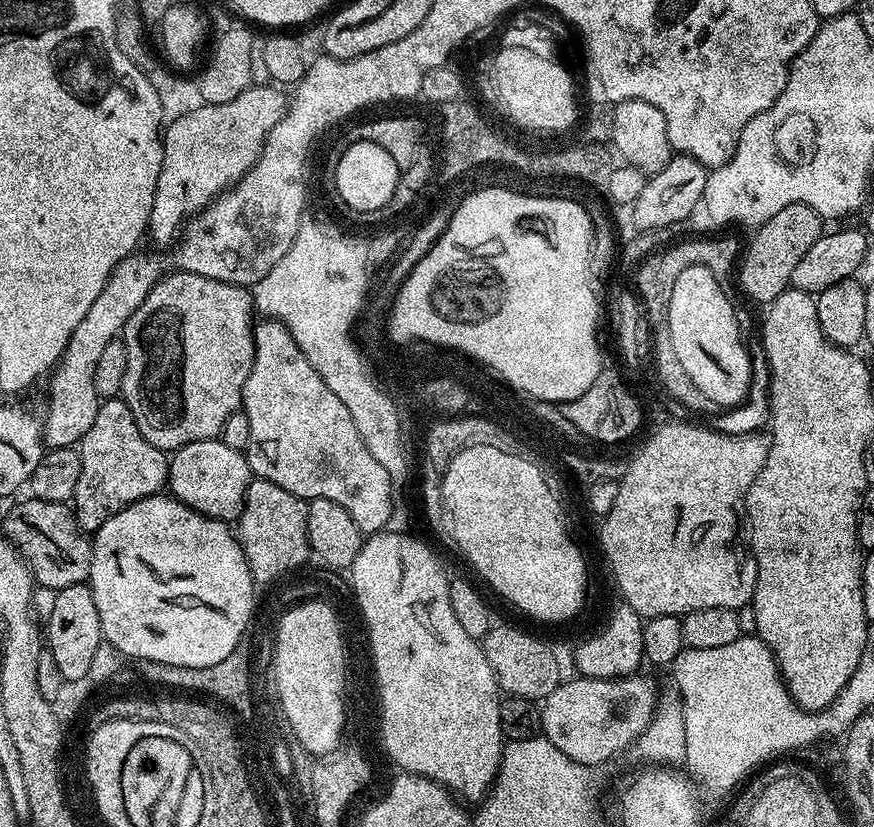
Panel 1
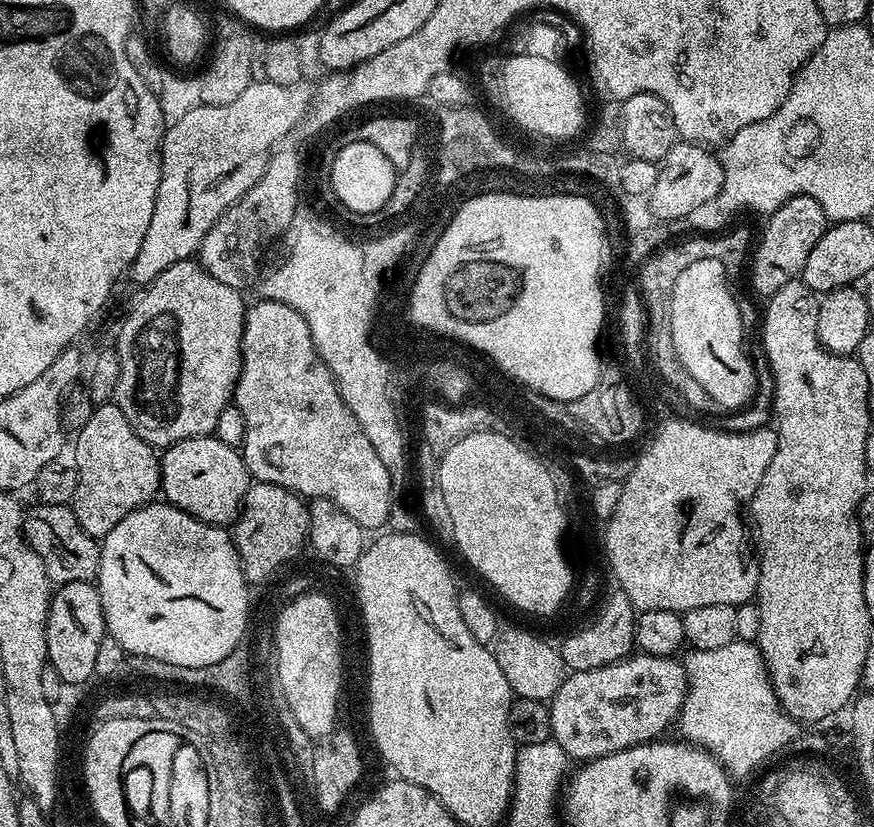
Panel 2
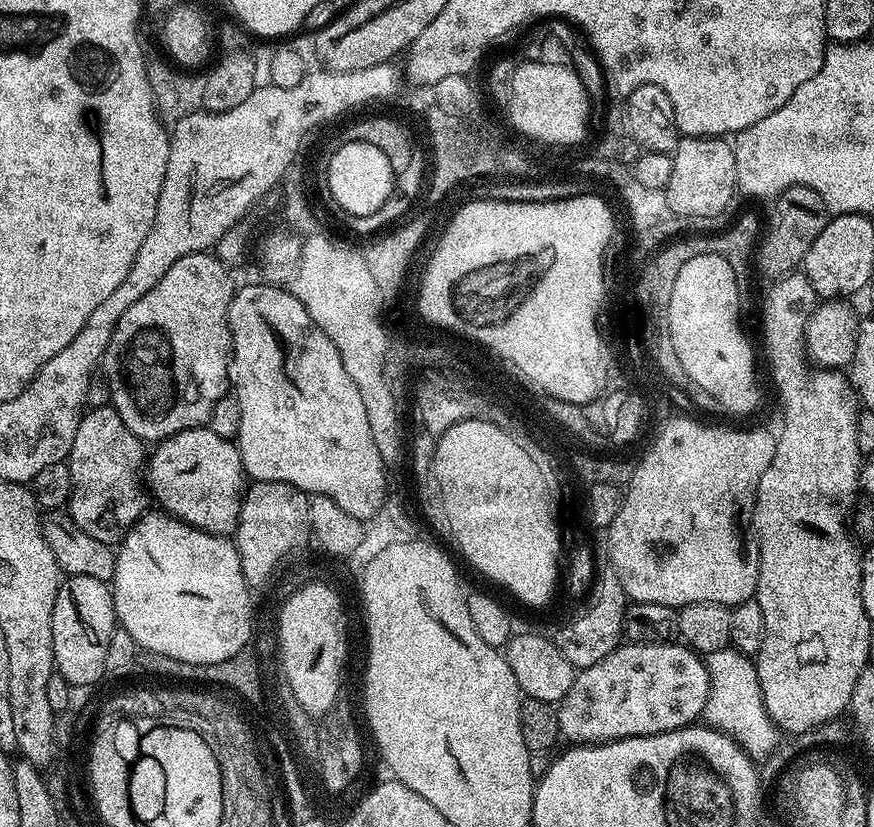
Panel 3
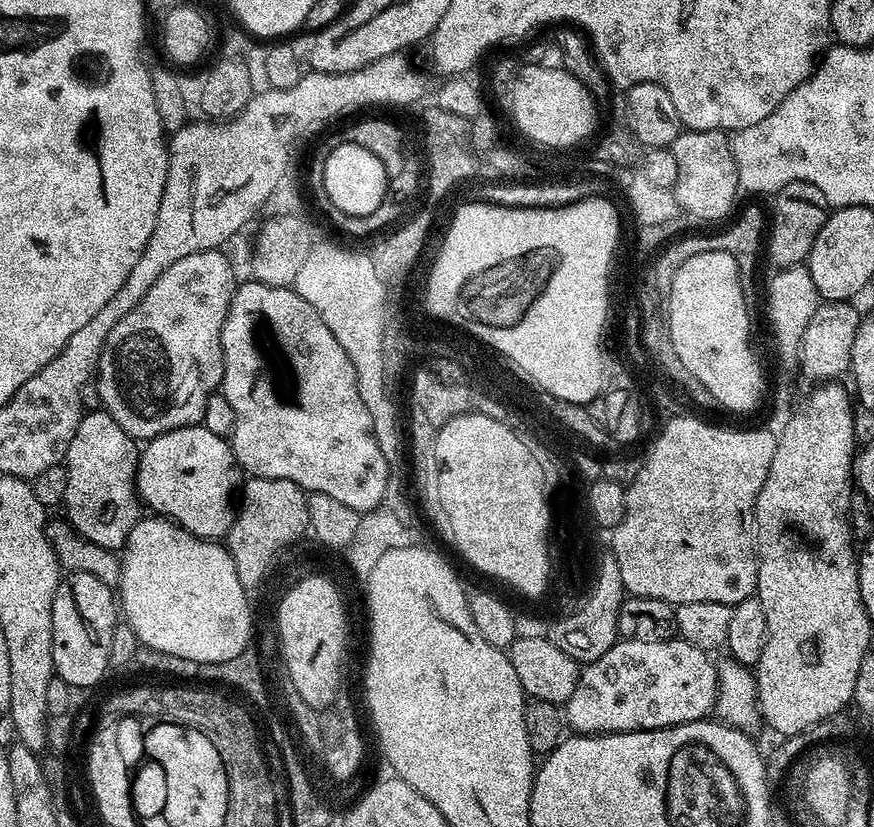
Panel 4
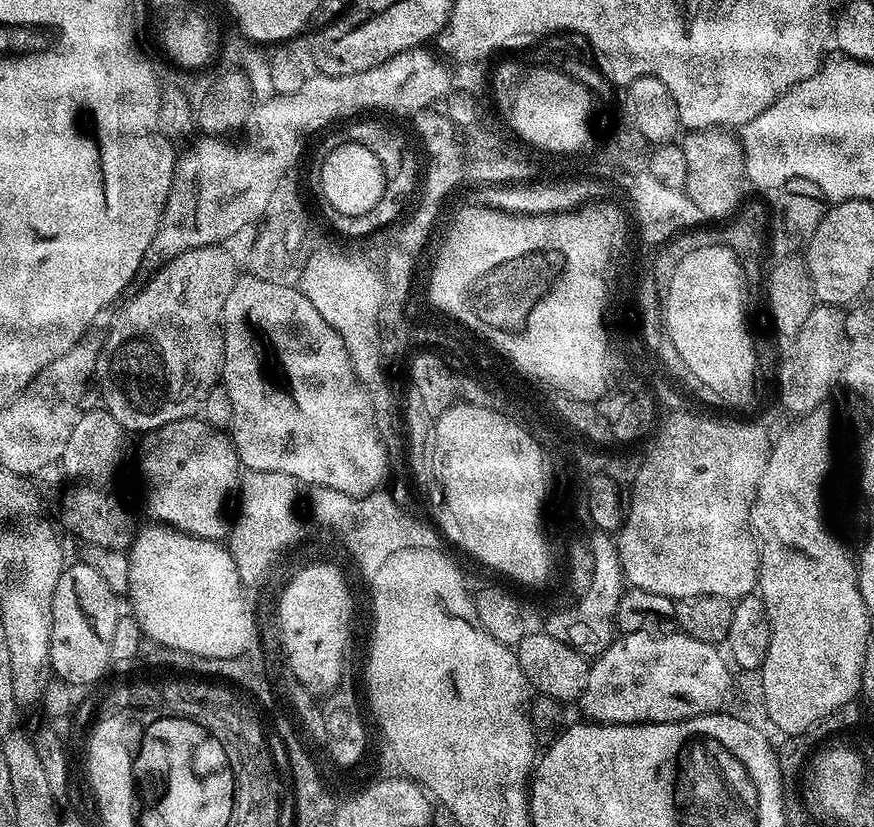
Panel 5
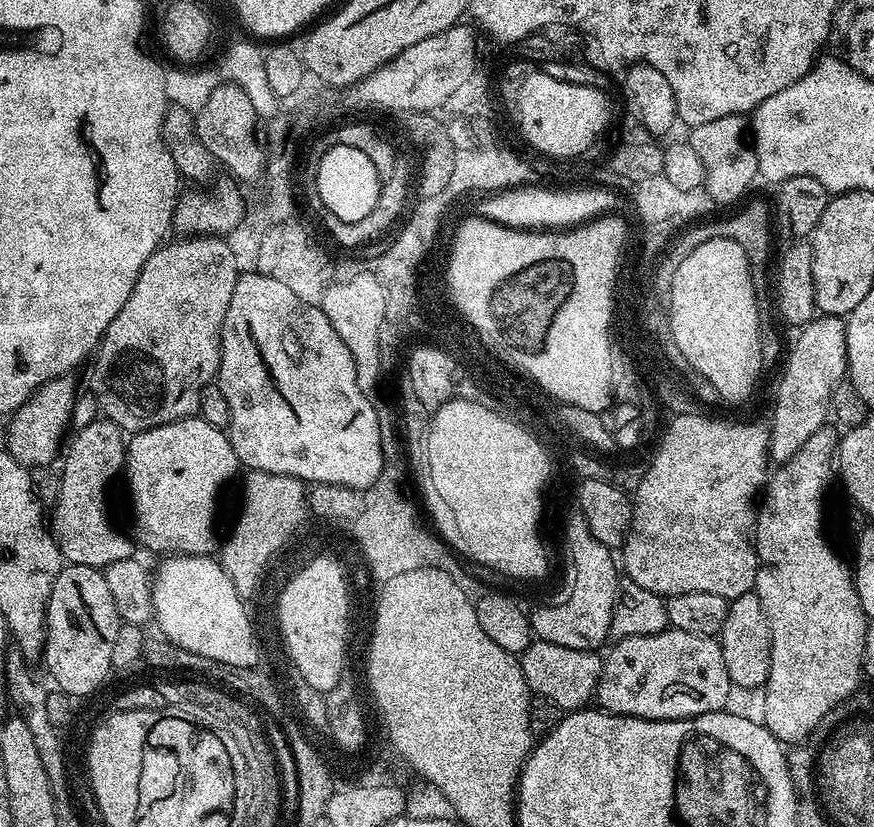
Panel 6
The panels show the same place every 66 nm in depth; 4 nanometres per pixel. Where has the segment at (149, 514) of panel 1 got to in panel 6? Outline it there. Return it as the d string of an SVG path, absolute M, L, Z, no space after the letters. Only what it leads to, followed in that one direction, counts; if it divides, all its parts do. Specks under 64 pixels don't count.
M175 554L169 555L160 564L160 569L154 572L154 579L152 581L152 614L154 617L154 624L157 624L164 633L163 639L169 643L180 647L184 651L193 652L196 655L201 655L211 661L213 665L226 666L229 664L229 669L232 670L248 670L253 667L261 659L262 653L256 649L256 636L252 633L252 620L248 617L248 612L244 609L245 601L238 594L238 590L234 586L234 582L230 582L230 578L226 574L226 570L220 565L219 559L212 556L178 556Z

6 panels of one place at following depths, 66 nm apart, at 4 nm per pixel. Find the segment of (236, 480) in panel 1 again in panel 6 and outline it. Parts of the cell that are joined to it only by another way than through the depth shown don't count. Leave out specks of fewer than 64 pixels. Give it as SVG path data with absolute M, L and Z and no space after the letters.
M194 415L194 416L186 416L183 420L175 420L174 422L170 422L169 424L163 424L162 426L154 426L153 428L148 428L145 432L137 432L135 435L131 437L127 441L126 444L126 451L124 454L124 466L122 469L122 476L123 479L128 479L128 496L132 499L132 516L136 519L136 536L135 539L138 541L140 539L140 544L144 548L149 548L152 552L164 552L160 554L175 554L178 556L212 556L213 553L217 551L218 548L218 536L216 540L216 507L220 504L220 491L223 490L224 487L227 486L228 483L231 482L232 479L236 476L236 468L238 469L238 461L236 455L234 454L234 446L232 445L232 441L228 438L228 433L225 429L222 428L215 428L214 426L210 426L210 422L206 422L201 418L201 416Z

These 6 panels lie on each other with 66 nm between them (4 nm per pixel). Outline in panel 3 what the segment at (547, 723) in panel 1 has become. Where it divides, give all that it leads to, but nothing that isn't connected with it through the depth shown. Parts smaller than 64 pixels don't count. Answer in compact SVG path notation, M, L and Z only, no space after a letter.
M631 642L621 643L610 654L606 654L606 658L602 658L600 664L595 664L589 668L579 669L573 675L570 690L566 690L564 699L559 701L558 711L560 714L560 734L567 743L572 746L587 746L590 744L609 744L615 740L625 740L626 738L634 738L635 736L653 736L654 734L662 734L663 732L672 732L675 728L687 728L695 725L701 719L704 711L704 703L708 697L708 678L706 675L706 664L697 653L691 648L680 642L671 644L634 644Z

